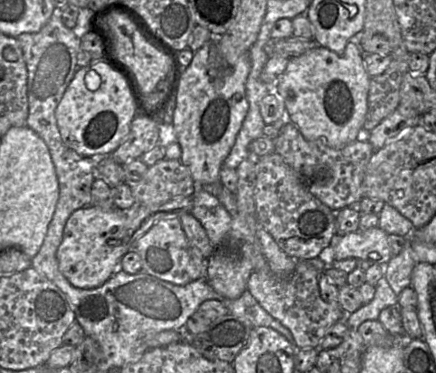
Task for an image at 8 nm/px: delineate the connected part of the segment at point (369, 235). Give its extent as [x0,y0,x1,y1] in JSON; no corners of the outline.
[334,226,392,265]

